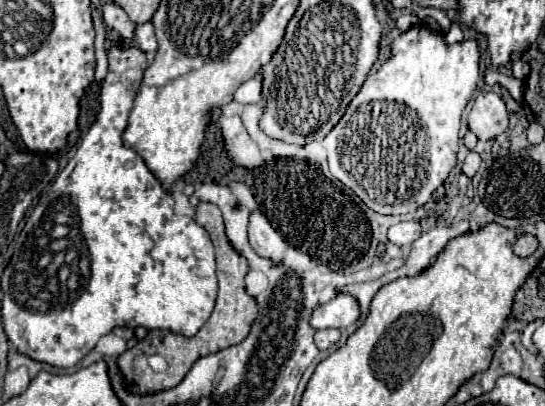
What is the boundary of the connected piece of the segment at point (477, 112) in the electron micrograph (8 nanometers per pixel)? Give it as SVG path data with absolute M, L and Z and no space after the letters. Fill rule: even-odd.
M493 91L479 93L469 113L469 129L481 141L489 141L501 135L507 129L507 125L509 119L507 119L505 101Z

